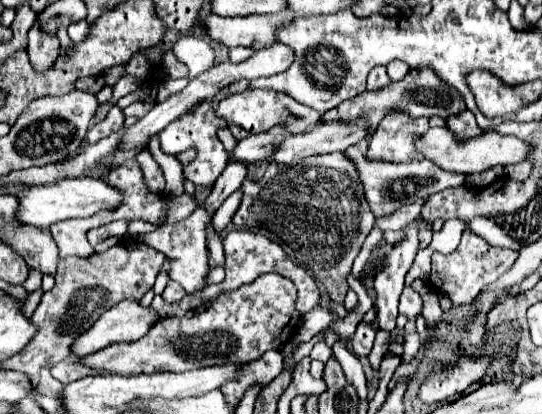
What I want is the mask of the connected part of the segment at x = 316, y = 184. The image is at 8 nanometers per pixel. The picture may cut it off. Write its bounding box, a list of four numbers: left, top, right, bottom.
[233,152,375,302]

